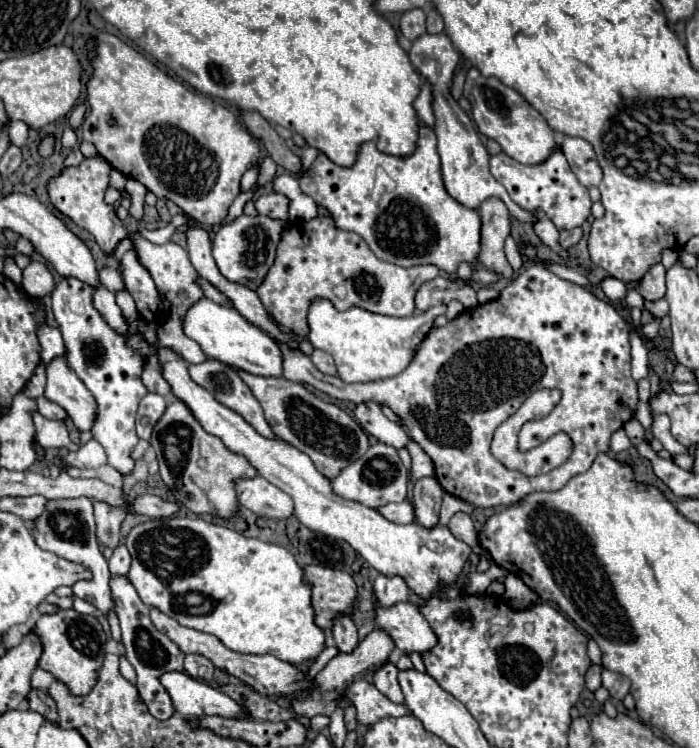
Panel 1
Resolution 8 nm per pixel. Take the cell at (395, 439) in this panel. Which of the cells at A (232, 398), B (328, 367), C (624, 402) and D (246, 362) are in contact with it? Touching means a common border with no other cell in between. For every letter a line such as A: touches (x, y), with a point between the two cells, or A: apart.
A: apart
B: apart
C: touches (370, 401)
D: apart

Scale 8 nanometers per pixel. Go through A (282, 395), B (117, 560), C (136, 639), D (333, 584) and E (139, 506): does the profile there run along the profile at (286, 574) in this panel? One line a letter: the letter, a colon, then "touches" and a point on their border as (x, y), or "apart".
A: apart
B: touches (129, 555)
C: touches (137, 592)
D: touches (311, 603)
E: touches (166, 518)

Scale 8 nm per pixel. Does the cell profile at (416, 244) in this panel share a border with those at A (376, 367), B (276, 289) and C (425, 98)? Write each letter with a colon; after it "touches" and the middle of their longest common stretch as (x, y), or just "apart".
A: apart
B: touches (374, 253)
C: touches (427, 124)

